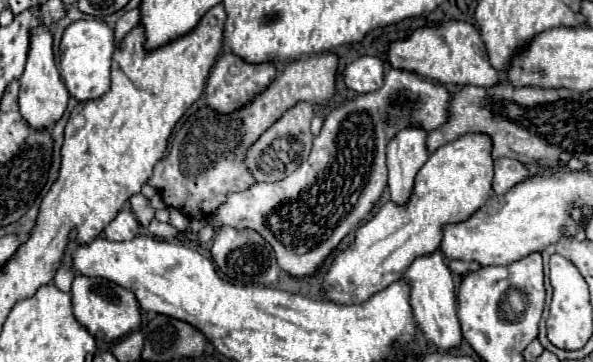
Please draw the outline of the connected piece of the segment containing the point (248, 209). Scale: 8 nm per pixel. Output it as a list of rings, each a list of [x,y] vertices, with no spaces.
[[[388,69],[384,75],[384,85],[366,95],[358,95],[352,101],[346,101],[342,107],[334,109],[320,131],[318,137],[314,137],[314,145],[310,151],[310,157],[286,179],[276,183],[254,183],[246,191],[230,193],[226,201],[216,207],[208,217],[212,223],[206,223],[200,233],[200,243],[208,243],[216,229],[220,227],[234,227],[234,229],[254,229],[258,231],[276,251],[278,265],[294,275],[294,277],[306,277],[312,275],[318,265],[340,245],[340,241],[362,221],[370,215],[370,209],[380,199],[384,187],[386,187],[386,145],[390,141],[390,135],[398,131],[398,127],[406,127],[410,119],[422,119],[422,127],[426,131],[432,131],[442,125],[442,119],[446,119],[446,103],[450,101],[450,93],[442,85],[434,85],[430,81],[422,81],[412,73],[400,71],[400,69]]]

